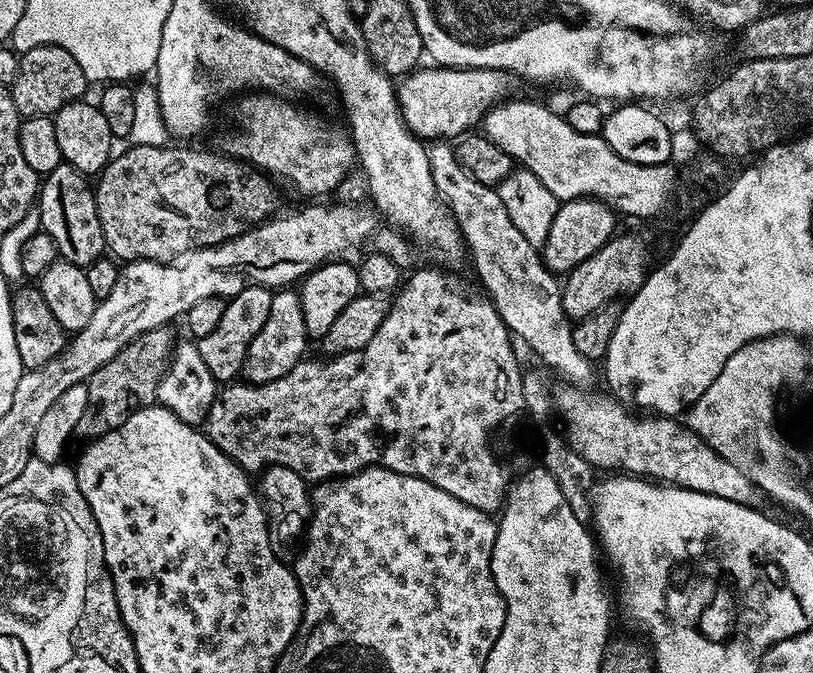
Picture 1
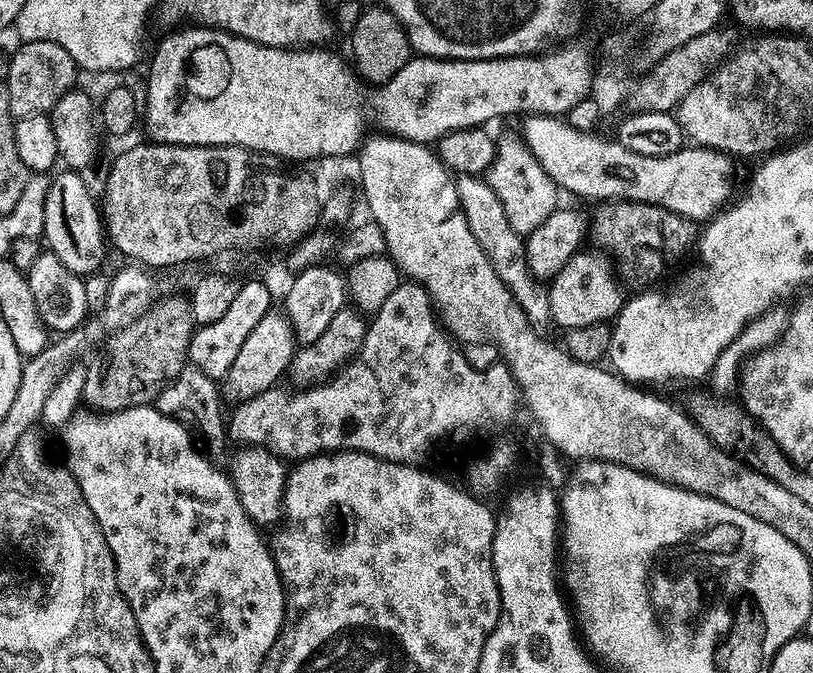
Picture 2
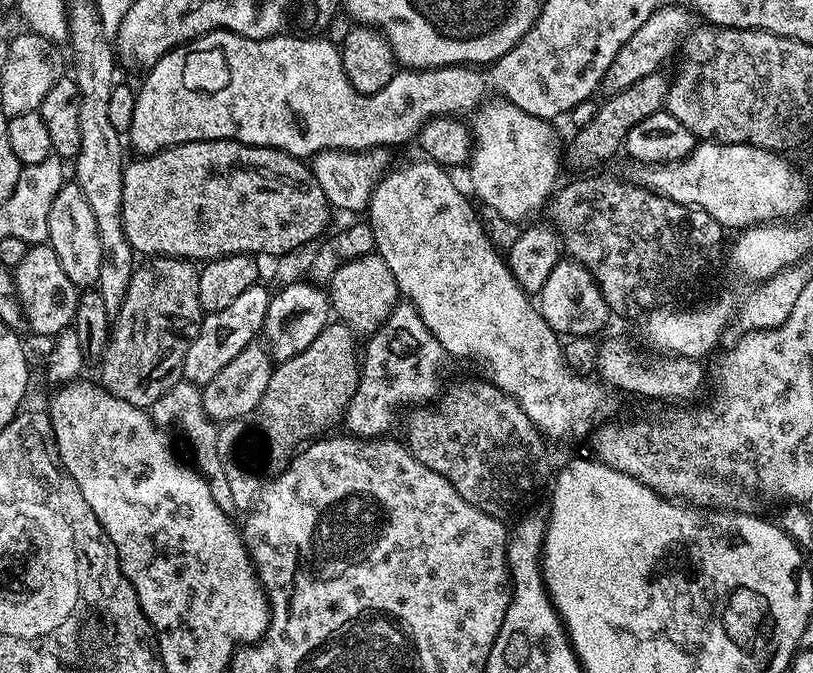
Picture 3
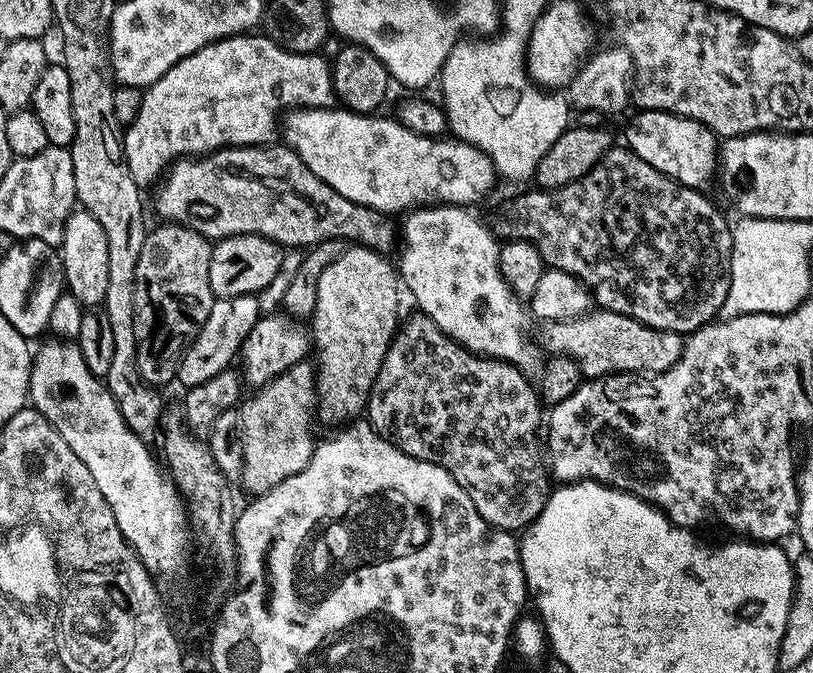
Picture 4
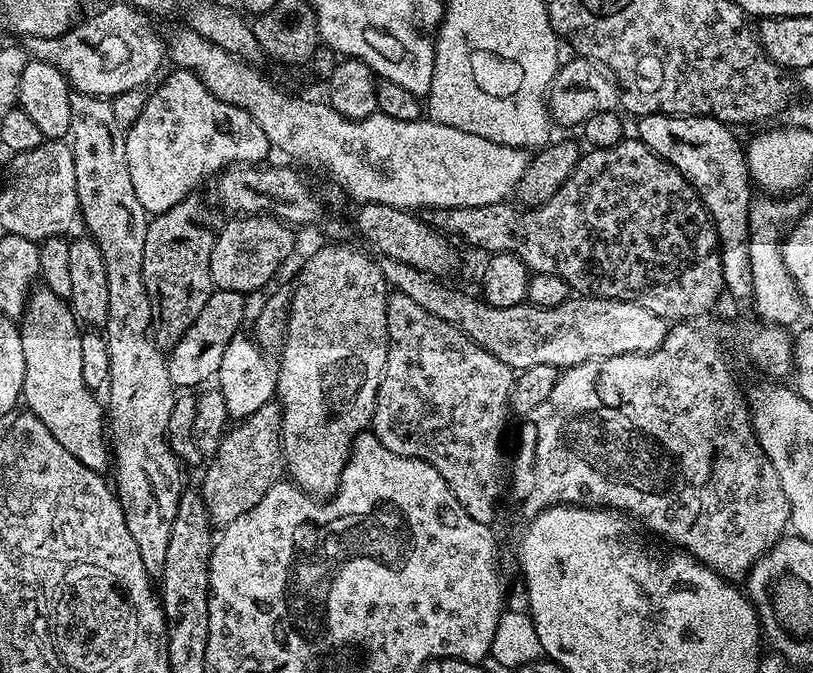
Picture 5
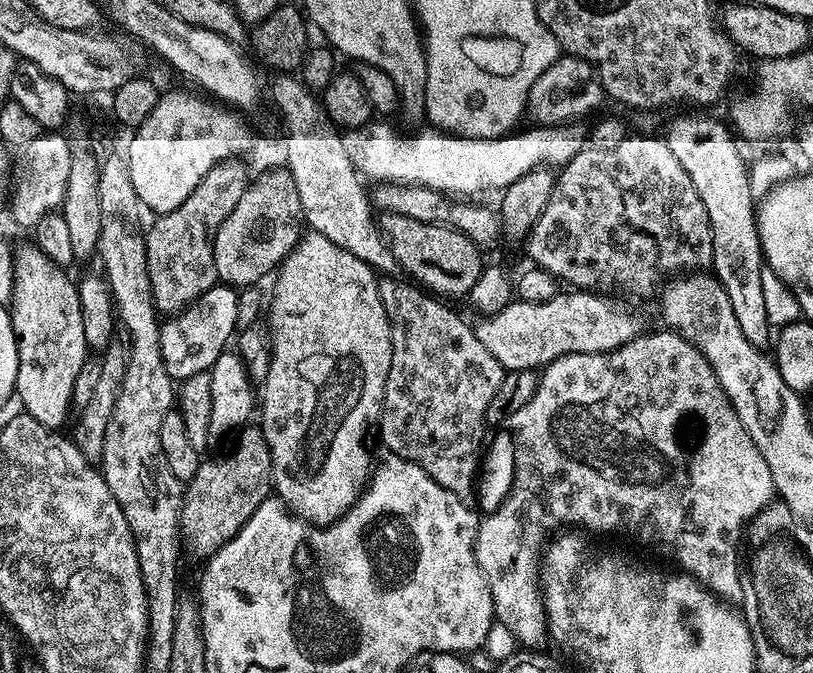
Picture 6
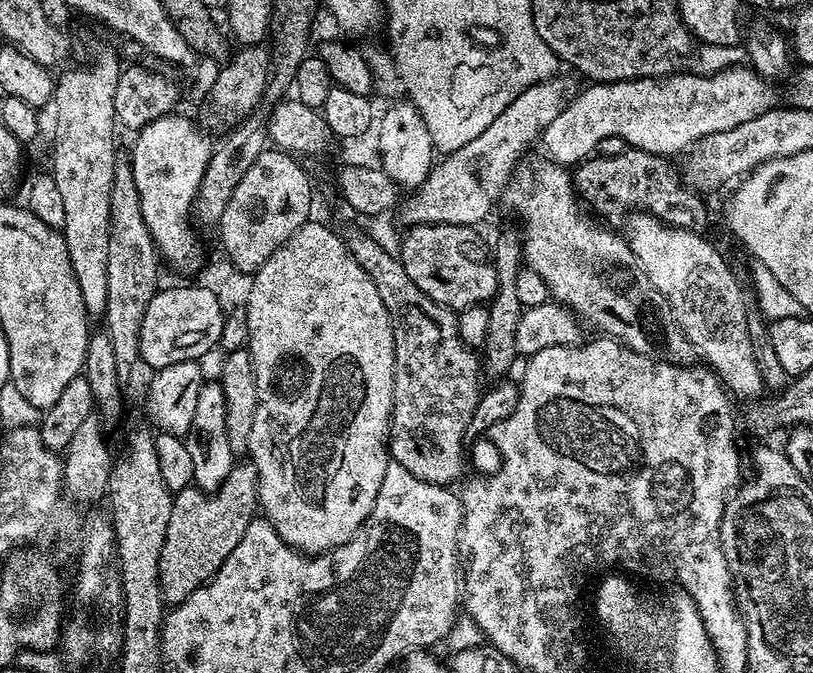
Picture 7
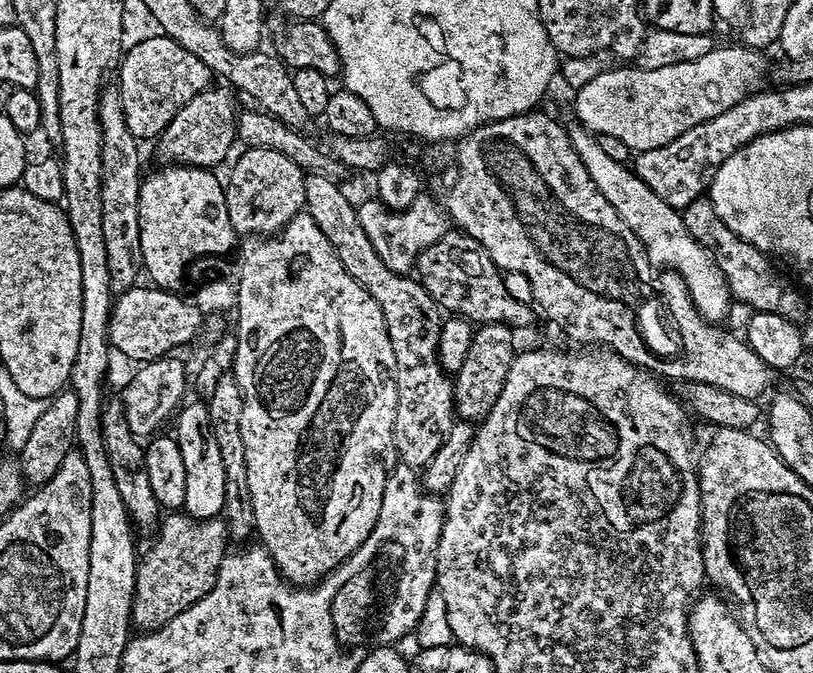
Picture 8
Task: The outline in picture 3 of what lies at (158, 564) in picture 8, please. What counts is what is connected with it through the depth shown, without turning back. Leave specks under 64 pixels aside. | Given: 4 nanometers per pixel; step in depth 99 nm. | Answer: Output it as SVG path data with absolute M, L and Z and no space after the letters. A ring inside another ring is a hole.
M329 322L322 334L318 334L318 338L314 338L314 342L310 342L310 346L302 350L302 354L294 354L294 358L279 361L273 367L270 386L266 386L266 394L262 394L262 402L254 420L260 423L260 432L268 443L268 460L276 470L287 468L301 446L307 445L313 438L323 437L329 430L335 429L332 427L339 420L345 419L348 407L352 405L356 387L360 384L361 365L358 363L355 339L357 340L357 337L347 324Z

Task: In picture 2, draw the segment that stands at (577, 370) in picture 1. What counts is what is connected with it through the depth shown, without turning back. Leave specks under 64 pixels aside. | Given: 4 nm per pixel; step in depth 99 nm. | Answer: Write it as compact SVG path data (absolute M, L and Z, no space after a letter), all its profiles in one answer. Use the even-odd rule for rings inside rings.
M462 176L459 177L458 187L460 208L466 214L466 222L470 222L470 234L478 238L478 246L482 246L486 258L490 258L490 266L494 266L494 274L502 278L502 282L510 290L518 306L522 306L522 310L533 325L540 326L543 320L547 321L550 317L548 290L532 277L530 268L526 266L525 237L517 234L514 226L510 226L506 218L506 210L502 210L502 204L498 202L498 196L483 179L475 176Z

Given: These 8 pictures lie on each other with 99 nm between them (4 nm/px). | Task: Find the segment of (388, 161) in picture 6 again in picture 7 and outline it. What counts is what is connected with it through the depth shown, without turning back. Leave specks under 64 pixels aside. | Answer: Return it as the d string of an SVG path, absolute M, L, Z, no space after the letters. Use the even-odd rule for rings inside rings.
M748 66L728 67L712 76L697 76L691 70L684 71L651 80L619 80L609 84L592 82L587 85L589 88L581 87L570 106L546 126L538 141L539 147L544 147L543 155L556 164L576 166L595 153L602 139L622 138L627 147L672 158L675 152L683 153L702 138L722 130L734 130L734 126L742 126L742 122L750 122L750 118L758 118L758 114L766 114L781 103L776 84Z

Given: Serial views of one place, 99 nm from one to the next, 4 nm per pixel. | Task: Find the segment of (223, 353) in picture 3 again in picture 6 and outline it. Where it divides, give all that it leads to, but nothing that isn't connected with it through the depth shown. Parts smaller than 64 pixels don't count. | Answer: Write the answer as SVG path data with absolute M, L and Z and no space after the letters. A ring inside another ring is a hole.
M215 286L201 294L183 311L169 315L161 323L160 349L166 370L173 381L182 382L194 374L212 369L214 362L229 347L237 331L235 319L238 300L237 289L231 286Z

